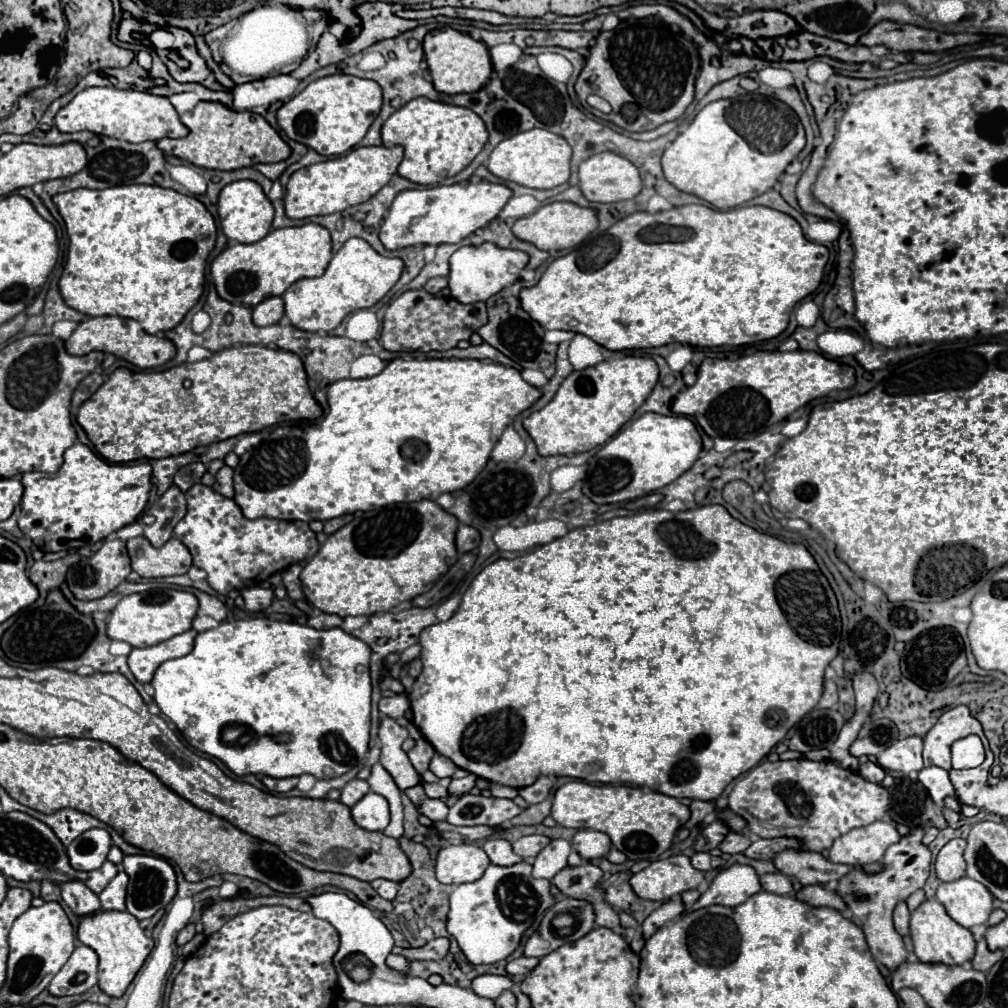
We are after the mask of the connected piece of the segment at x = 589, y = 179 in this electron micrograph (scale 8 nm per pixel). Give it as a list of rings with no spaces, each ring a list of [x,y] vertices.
[[[600,152],[580,164],[580,190],[590,202],[620,202],[638,196],[642,178],[628,158]]]

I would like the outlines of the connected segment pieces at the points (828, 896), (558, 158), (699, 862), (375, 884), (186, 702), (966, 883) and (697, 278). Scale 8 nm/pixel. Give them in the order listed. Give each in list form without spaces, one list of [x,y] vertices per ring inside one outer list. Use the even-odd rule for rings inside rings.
[[[820,884],[802,886],[794,896],[810,906],[828,906],[834,910],[844,910],[844,900],[840,900],[840,896],[836,896],[834,890],[828,890]]]
[[[532,128],[532,130],[518,132],[514,136],[502,140],[492,150],[492,154],[486,162],[486,168],[502,180],[518,182],[528,188],[554,188],[554,186],[568,182],[570,156],[572,156],[572,148],[562,136],[542,130],[542,128]]]
[[[696,852],[696,854],[692,856],[692,866],[694,866],[696,870],[706,872],[706,870],[712,868],[712,866],[710,866],[710,860],[712,860],[712,856],[710,856],[708,852]]]
[[[378,878],[378,880],[372,880],[370,882],[372,888],[386,900],[394,900],[396,892],[398,892],[398,884],[392,882],[392,880],[384,880],[384,878]]]
[[[269,618],[229,619],[220,622],[220,626],[206,630],[196,636],[194,650],[176,660],[166,660],[154,674],[152,686],[154,686],[154,702],[160,706],[162,714],[170,718],[184,740],[194,746],[196,750],[210,754],[218,760],[222,760],[234,774],[246,776],[246,774],[264,774],[272,778],[288,778],[288,776],[302,776],[312,774],[316,778],[336,778],[348,772],[348,766],[356,766],[358,760],[368,752],[370,742],[370,670],[369,662],[371,649],[362,640],[356,640],[356,636],[350,636],[342,628],[328,628],[328,630],[316,630],[308,625],[295,621],[271,620]]]
[[[962,876],[954,882],[942,882],[936,890],[936,898],[964,928],[986,924],[994,908],[994,896],[990,890],[968,876]]]
[[[688,204],[688,206],[670,208],[670,210],[664,210],[664,212],[658,212],[658,214],[634,212],[634,214],[626,216],[626,218],[618,220],[618,222],[616,222],[614,226],[610,226],[606,232],[602,232],[602,234],[598,234],[598,236],[594,236],[594,238],[590,238],[590,240],[582,242],[582,244],[580,244],[578,248],[574,248],[570,254],[556,258],[556,260],[546,268],[546,272],[542,274],[542,278],[538,280],[538,284],[536,284],[536,286],[532,286],[532,288],[522,288],[522,290],[520,290],[520,304],[522,304],[522,308],[524,308],[524,310],[526,310],[526,312],[528,312],[528,314],[530,314],[530,316],[532,316],[532,318],[542,326],[542,328],[546,328],[546,330],[570,330],[570,332],[578,332],[578,334],[584,334],[584,336],[592,338],[596,344],[600,344],[600,346],[604,346],[604,348],[608,348],[608,350],[656,348],[656,346],[664,346],[664,344],[672,344],[672,342],[680,342],[680,344],[696,346],[696,348],[706,348],[706,346],[742,346],[742,344],[752,344],[752,342],[770,340],[770,338],[776,338],[780,332],[784,332],[788,326],[792,308],[794,308],[802,298],[806,298],[808,294],[812,294],[812,292],[818,288],[818,284],[820,284],[820,280],[822,280],[822,274],[824,274],[824,272],[827,272],[827,270],[834,270],[828,269],[827,267],[829,259],[830,252],[826,246],[806,240],[806,238],[804,238],[804,234],[802,234],[800,224],[798,224],[792,216],[788,216],[788,214],[784,214],[784,212],[778,212],[778,210],[774,210],[774,208],[768,208],[768,206],[742,206],[742,208],[732,208],[732,210],[714,210],[714,208],[708,208],[708,206],[704,206],[704,204]]]

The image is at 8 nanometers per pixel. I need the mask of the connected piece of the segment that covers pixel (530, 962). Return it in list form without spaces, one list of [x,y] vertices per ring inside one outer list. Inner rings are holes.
[[[522,956],[522,958],[516,958],[516,960],[512,960],[512,962],[508,962],[508,966],[506,966],[506,972],[510,974],[510,976],[514,976],[514,978],[526,978],[536,966],[538,966],[538,962],[540,962],[540,958],[528,958],[528,956]]]

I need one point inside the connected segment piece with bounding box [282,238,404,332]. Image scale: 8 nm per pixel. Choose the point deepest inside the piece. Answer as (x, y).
(357, 277)

